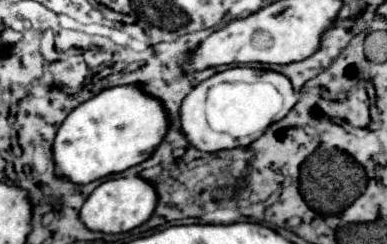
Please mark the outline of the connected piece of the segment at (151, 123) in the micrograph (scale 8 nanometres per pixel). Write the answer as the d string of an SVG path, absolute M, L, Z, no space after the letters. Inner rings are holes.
M116 86L102 90L98 96L76 106L76 110L72 110L58 128L56 138L52 142L52 160L56 176L68 178L70 182L76 184L88 184L106 178L110 174L120 174L130 166L136 166L146 158L150 158L156 146L162 142L166 128L168 128L168 116L164 112L164 106L160 106L160 100L144 94L138 86Z

